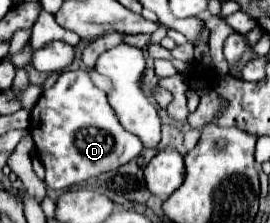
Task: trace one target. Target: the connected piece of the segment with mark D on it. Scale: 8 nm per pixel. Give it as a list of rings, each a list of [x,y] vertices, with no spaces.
[[[83,69],[65,71],[51,89],[43,91],[31,111],[29,131],[37,157],[45,167],[45,183],[49,189],[69,189],[105,171],[119,169],[143,149],[143,143],[121,127],[115,111],[107,103],[105,91],[95,87]]]

